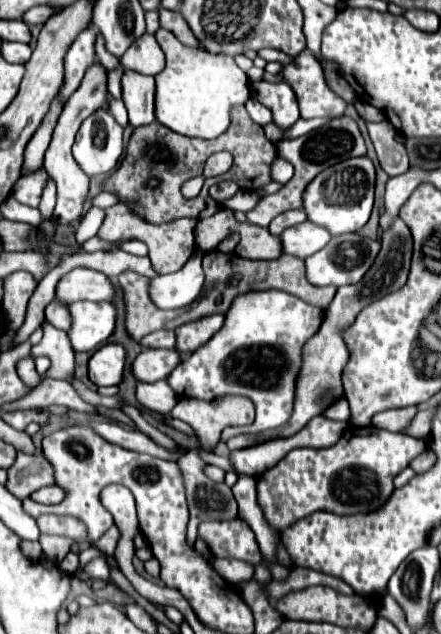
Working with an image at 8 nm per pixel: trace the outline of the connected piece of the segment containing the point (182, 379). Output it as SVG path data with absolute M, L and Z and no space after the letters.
M267 290L267 292L251 292L233 300L233 306L225 314L225 326L209 340L205 346L197 348L193 354L183 358L183 362L169 374L167 382L177 392L177 396L187 398L217 398L225 394L241 394L253 400L255 404L255 422L251 426L231 426L223 430L223 440L229 440L239 434L259 434L271 428L283 426L293 414L295 400L295 382L303 364L303 346L309 338L313 338L323 322L323 310L307 304L305 300L283 292L283 290Z

